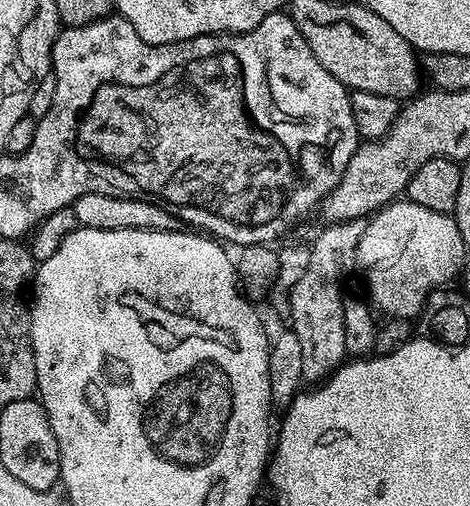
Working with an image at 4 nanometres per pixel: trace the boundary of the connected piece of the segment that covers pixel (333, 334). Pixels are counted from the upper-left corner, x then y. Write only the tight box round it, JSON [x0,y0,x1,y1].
[287,220,363,383]

